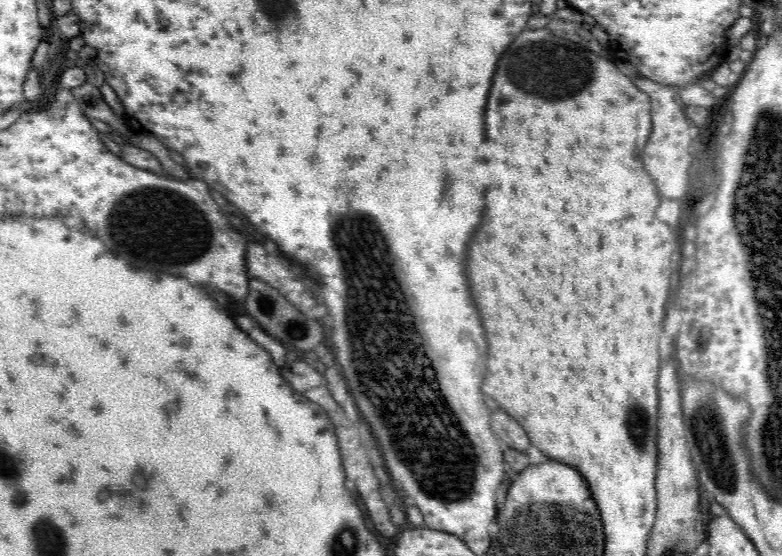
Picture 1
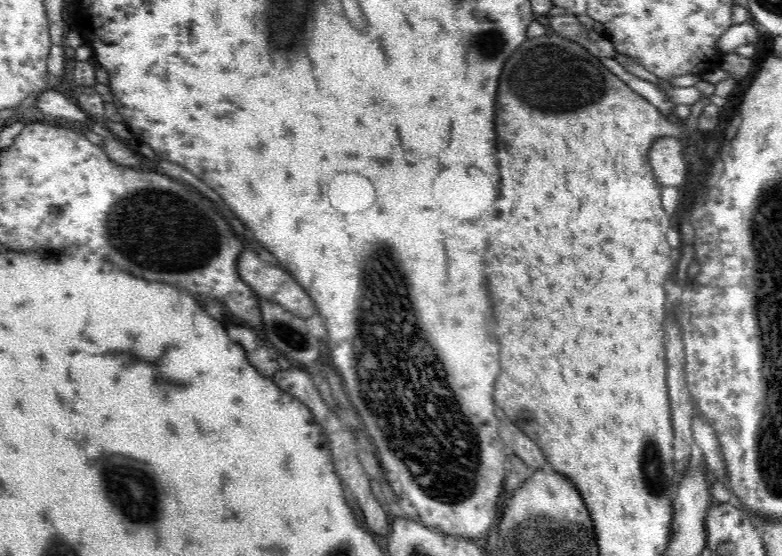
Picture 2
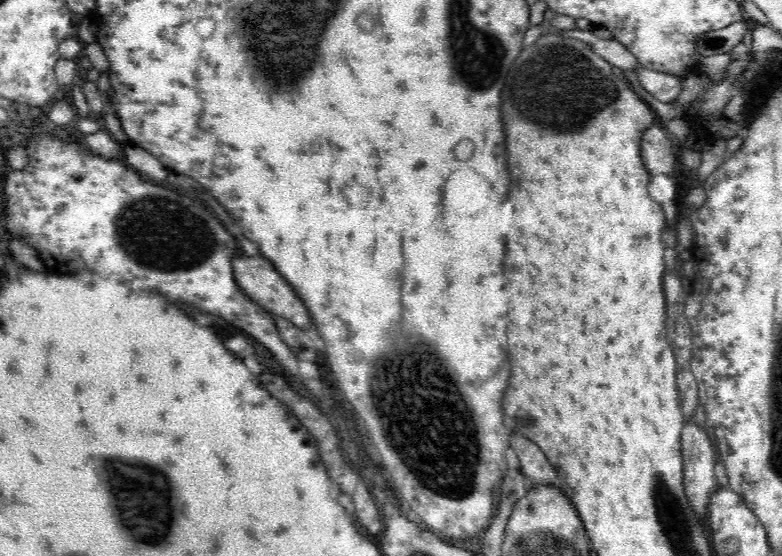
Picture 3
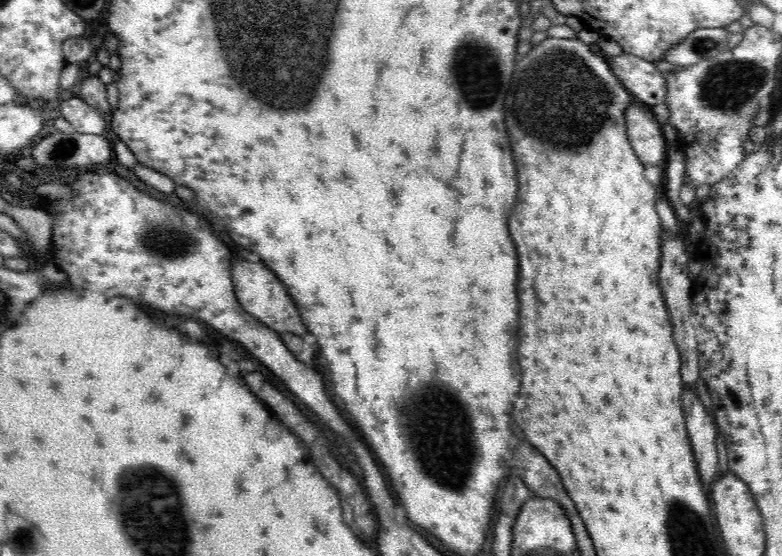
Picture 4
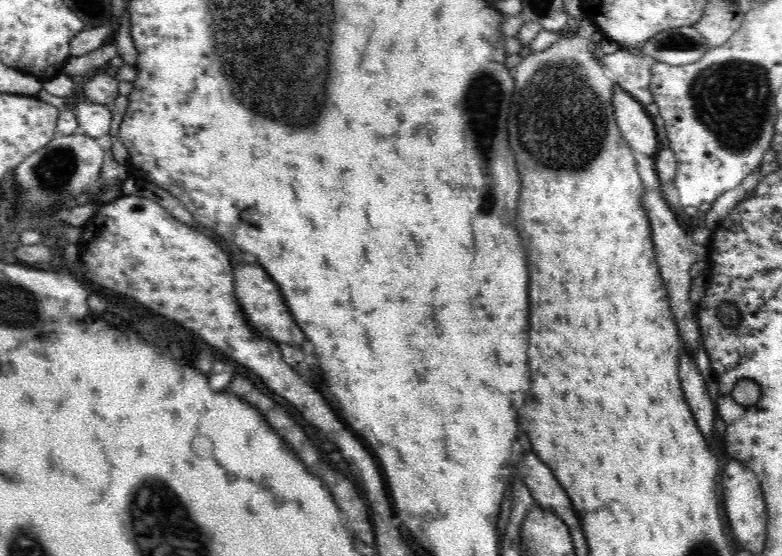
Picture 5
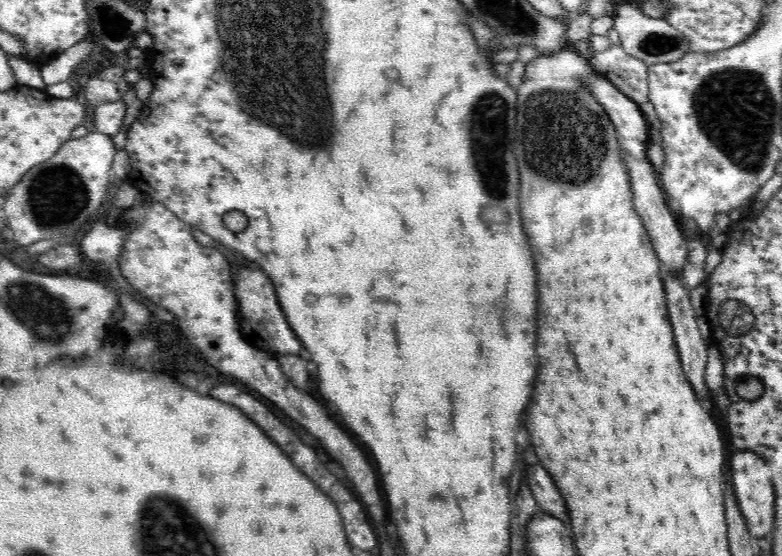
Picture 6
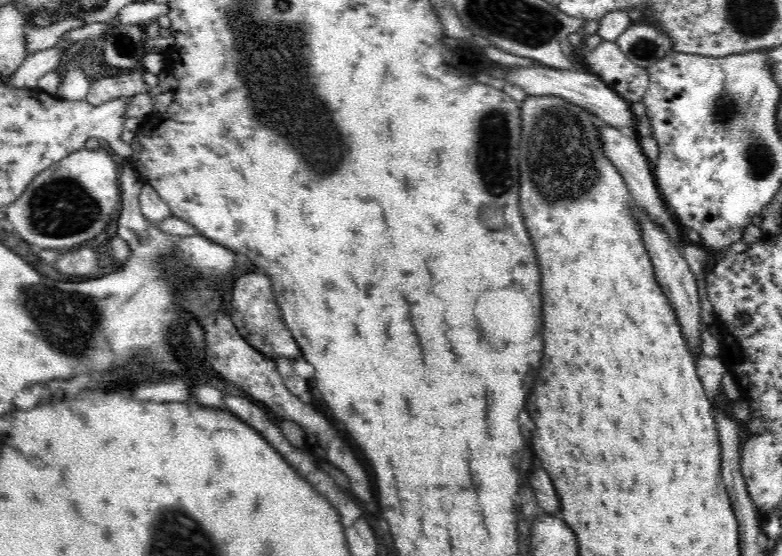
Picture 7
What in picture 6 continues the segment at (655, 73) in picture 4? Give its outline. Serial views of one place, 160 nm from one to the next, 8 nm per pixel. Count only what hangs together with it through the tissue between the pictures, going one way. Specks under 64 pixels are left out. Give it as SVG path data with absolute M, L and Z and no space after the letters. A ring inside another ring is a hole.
M611 45L603 52L588 53L590 66L598 76L608 79L615 87L639 105L649 100L648 65L626 54L621 45Z

